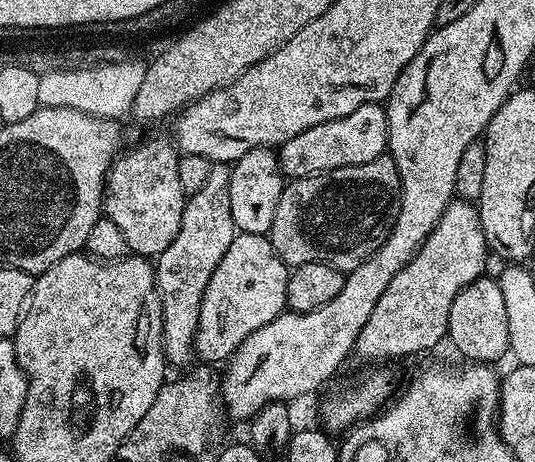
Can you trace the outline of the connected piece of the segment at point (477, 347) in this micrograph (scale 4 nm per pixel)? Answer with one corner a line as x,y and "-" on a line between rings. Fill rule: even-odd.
494,277
479,278
453,300
449,308
447,338
467,357
464,359
471,362
495,364
502,354
506,355
510,351
509,319
505,313
505,299
501,297
501,288

